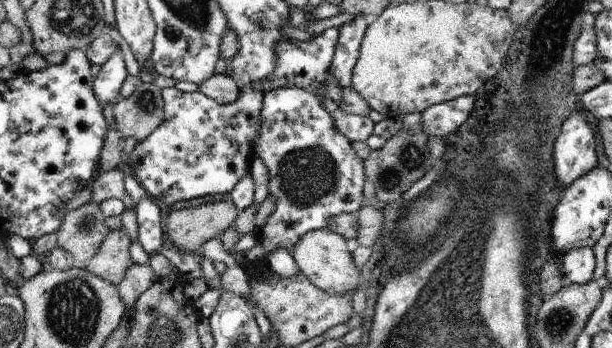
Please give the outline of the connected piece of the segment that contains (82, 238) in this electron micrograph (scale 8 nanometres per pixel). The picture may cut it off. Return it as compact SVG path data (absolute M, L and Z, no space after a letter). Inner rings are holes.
M91 201L73 210L61 223L57 237L58 247L65 249L72 259L88 263L110 233L104 219L99 203Z

